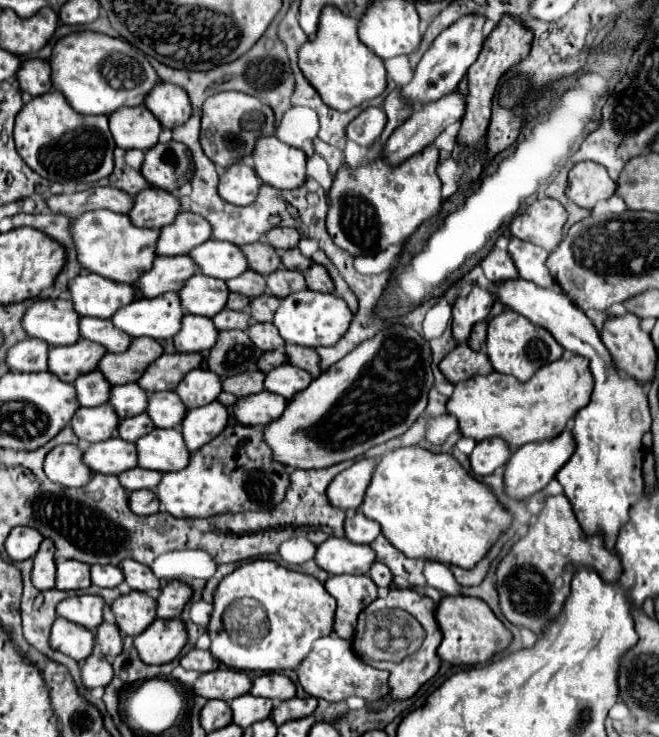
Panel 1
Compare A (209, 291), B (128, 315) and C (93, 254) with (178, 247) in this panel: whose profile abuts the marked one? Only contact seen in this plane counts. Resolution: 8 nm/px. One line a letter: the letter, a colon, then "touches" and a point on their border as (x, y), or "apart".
A: apart
B: apart
C: touches (155, 243)

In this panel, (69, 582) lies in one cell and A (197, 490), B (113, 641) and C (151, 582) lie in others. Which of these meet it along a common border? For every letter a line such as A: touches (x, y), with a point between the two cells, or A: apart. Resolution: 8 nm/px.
A: apart
B: apart
C: apart

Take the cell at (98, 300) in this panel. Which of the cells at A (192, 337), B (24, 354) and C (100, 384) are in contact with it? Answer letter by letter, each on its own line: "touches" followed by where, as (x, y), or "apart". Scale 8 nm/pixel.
A: apart
B: apart
C: apart

